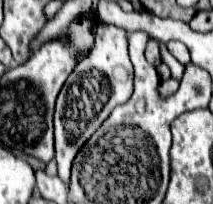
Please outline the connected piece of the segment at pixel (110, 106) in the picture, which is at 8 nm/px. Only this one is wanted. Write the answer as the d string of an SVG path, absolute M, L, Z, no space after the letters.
M102 24L96 32L96 46L90 56L78 62L68 76L62 92L56 100L54 112L54 140L56 140L56 162L58 176L68 182L70 164L86 140L100 128L110 112L130 98L134 82L134 68L128 56L128 32L114 24Z

